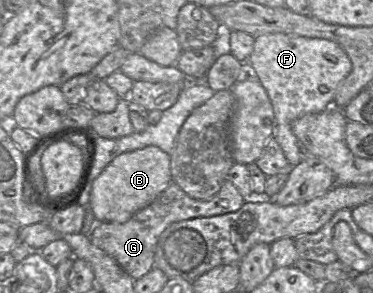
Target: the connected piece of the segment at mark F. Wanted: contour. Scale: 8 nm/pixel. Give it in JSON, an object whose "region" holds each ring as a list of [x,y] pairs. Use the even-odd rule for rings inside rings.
{"region":[[[267,33],[255,37],[246,67],[249,75],[262,84],[272,103],[276,141],[290,165],[299,164],[302,161],[299,140],[291,124],[305,114],[319,113],[333,105],[339,84],[352,69],[350,58],[338,43],[329,39]]]}

